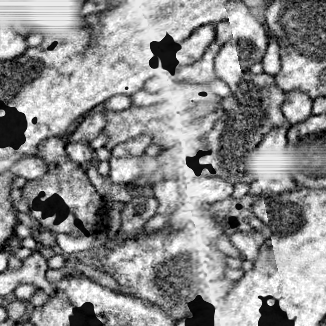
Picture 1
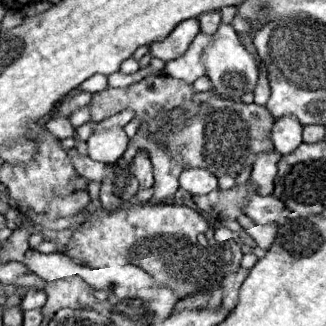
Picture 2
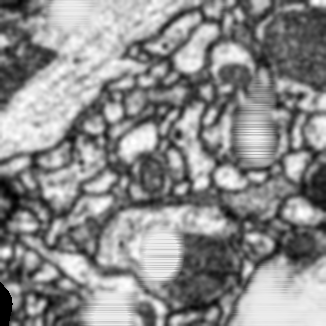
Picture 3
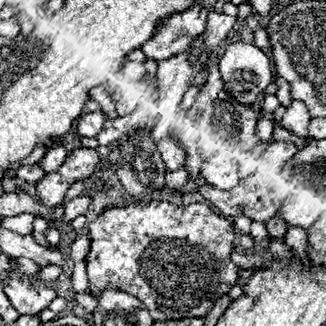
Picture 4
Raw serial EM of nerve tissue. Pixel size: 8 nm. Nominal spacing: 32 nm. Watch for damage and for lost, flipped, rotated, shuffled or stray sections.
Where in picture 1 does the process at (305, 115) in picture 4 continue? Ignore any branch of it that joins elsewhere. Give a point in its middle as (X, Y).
(299, 105)

